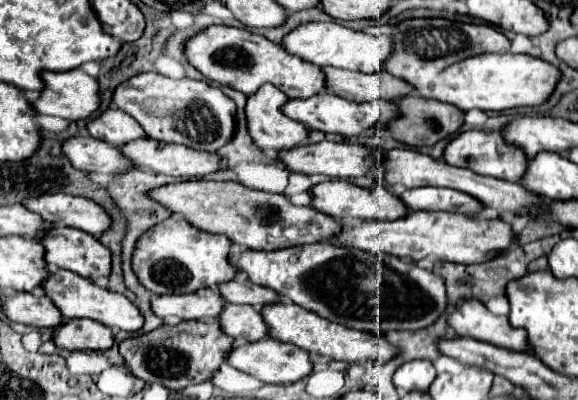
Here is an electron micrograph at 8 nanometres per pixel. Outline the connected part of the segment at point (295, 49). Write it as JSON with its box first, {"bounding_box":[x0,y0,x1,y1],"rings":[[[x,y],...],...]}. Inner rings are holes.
{"bounding_box":[282,22,394,74],"rings":[[[308,22],[300,24],[294,32],[284,36],[282,46],[294,54],[300,56],[306,62],[318,64],[318,66],[334,66],[334,68],[346,68],[356,72],[374,74],[384,70],[386,60],[390,58],[394,50],[394,42],[390,36],[370,36],[364,32],[356,32],[350,28],[344,28],[336,22]]]}

